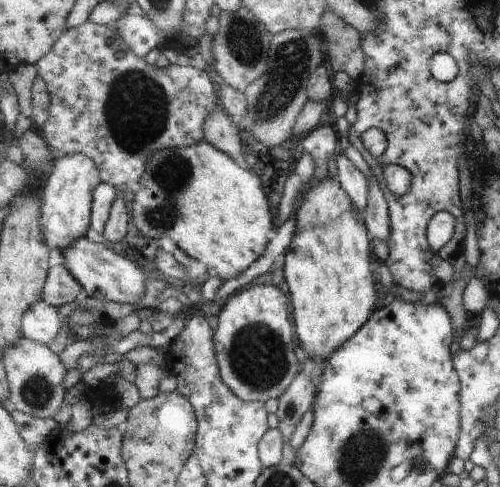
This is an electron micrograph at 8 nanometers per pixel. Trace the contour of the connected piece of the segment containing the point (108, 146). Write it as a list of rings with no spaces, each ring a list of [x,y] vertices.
[[[89,19],[83,26],[79,26],[79,28],[66,30],[56,46],[53,47],[53,50],[44,59],[34,64],[37,75],[47,82],[50,96],[49,118],[47,118],[47,122],[45,122],[42,128],[43,138],[47,141],[47,144],[64,156],[87,154],[89,158],[93,158],[97,162],[102,182],[111,184],[111,186],[115,186],[119,190],[124,189],[125,184],[129,184],[129,182],[139,183],[141,176],[144,175],[145,162],[153,155],[153,152],[165,150],[165,148],[176,149],[191,146],[191,144],[205,141],[205,120],[221,106],[220,97],[215,93],[217,92],[217,88],[213,84],[215,75],[212,71],[208,69],[199,70],[191,65],[180,66],[169,64],[165,68],[159,68],[156,65],[147,64],[147,60],[137,56],[137,53],[133,52],[132,48],[129,48],[129,44],[121,36],[122,34],[113,25],[95,24],[95,22],[91,22],[91,19]]]

